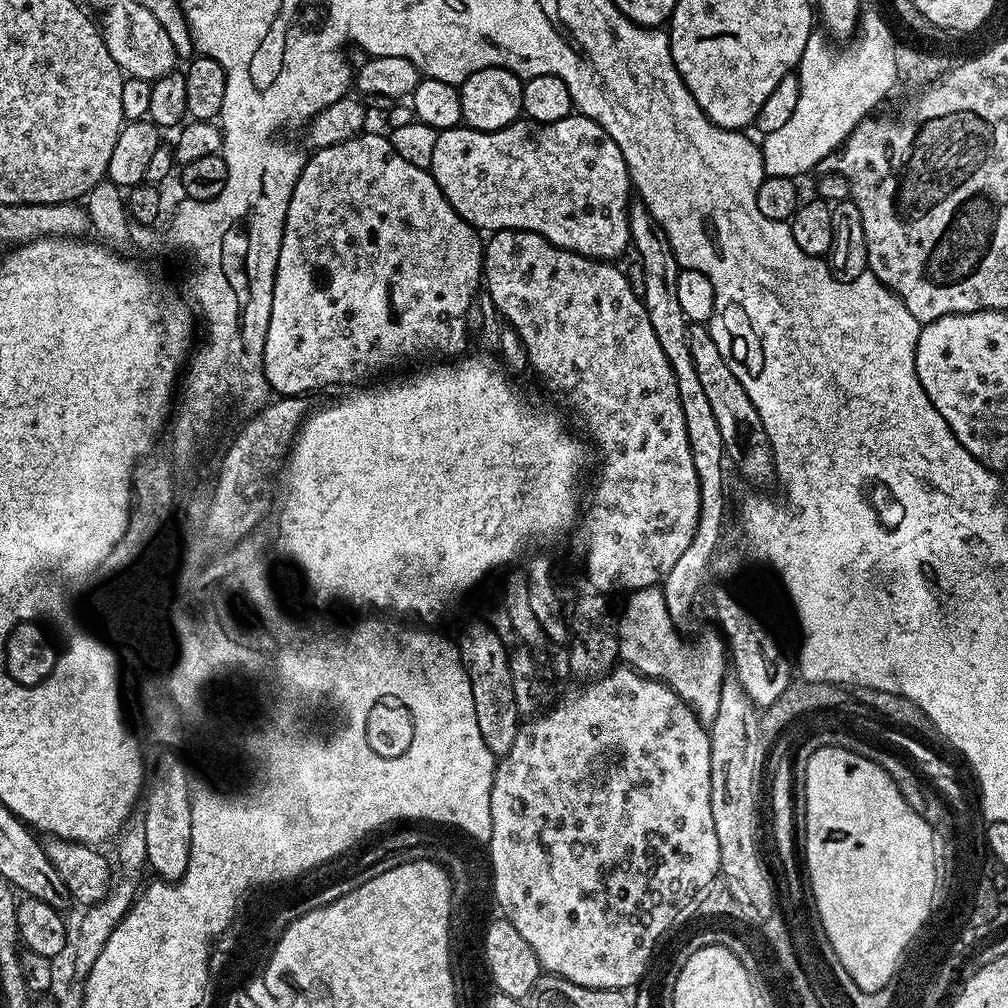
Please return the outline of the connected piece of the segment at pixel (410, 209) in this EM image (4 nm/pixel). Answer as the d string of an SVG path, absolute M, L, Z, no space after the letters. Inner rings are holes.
M371 130L365 131L363 134L349 141L338 142L337 145L326 146L325 148L317 148L304 161L304 169L298 178L298 182L294 186L294 194L290 198L290 206L286 210L286 222L284 223L284 233L282 234L282 246L278 250L278 266L276 267L276 277L274 278L274 306L270 306L270 330L266 330L266 346L264 347L264 377L268 380L268 387L277 397L288 396L304 396L312 394L319 384L352 384L357 382L368 382L371 376L376 376L379 372L384 372L387 368L395 366L399 360L412 360L415 356L432 356L437 352L440 356L456 356L464 347L470 343L470 335L467 326L468 311L481 291L482 277L484 275L484 244L480 240L481 233L473 228L471 224L467 224L460 215L450 206L450 202L442 194L442 190L436 184L436 179L432 177L431 171L426 168L419 168L410 162L406 162L406 158L402 158L396 153L395 143L384 136L375 136Z

